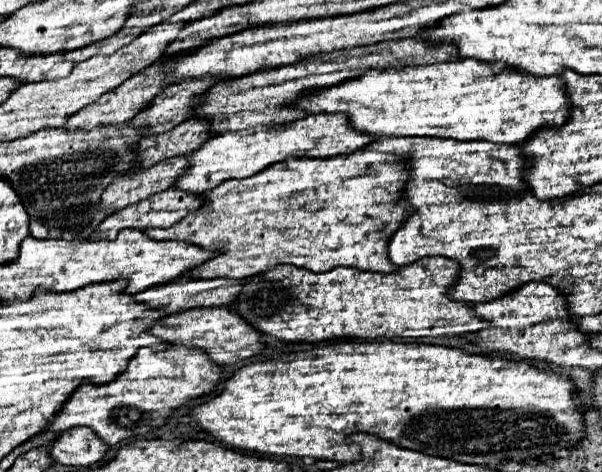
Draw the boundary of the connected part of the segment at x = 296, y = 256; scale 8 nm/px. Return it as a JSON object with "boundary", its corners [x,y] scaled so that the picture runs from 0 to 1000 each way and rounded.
{"boundary":[[[596,318],[590,326],[570,326],[570,331],[556,331],[556,335],[477,335],[473,343],[450,347],[444,360],[434,360],[430,369],[424,369],[417,377],[370,386],[364,398],[344,407],[347,415],[344,415],[344,428],[334,436],[334,445],[311,453],[301,470],[294,470],[284,483],[241,487],[241,496],[251,500],[254,508],[307,508],[307,513],[317,513],[324,521],[337,521],[347,530],[367,530],[364,542],[350,547],[337,564],[314,576],[317,585],[327,585],[337,593],[341,589],[407,589],[407,585],[430,581],[437,572],[453,572],[453,564],[467,564],[467,559],[483,559],[483,564],[507,568],[517,576],[543,576],[543,572],[553,572],[560,564],[596,568],[606,576],[610,572],[656,576],[656,572],[663,572],[663,564],[656,564],[643,547],[643,504],[650,496],[656,496],[656,487],[663,483],[663,470],[669,470],[669,462],[676,458],[676,428],[669,428],[669,394],[676,394],[676,352],[669,352],[669,335],[663,335],[663,326],[630,326],[630,322],[616,322],[616,318]]]}

